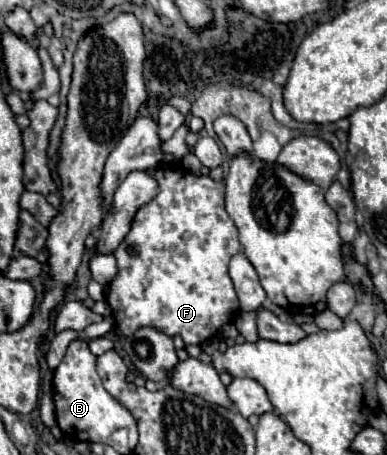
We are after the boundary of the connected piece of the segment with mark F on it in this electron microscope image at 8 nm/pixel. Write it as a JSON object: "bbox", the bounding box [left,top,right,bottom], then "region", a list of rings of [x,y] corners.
{"bbox":[107,162,241,346],"region":[[[179,162],[163,168],[149,168],[149,174],[157,180],[159,192],[149,204],[137,210],[129,234],[115,252],[117,276],[109,284],[107,302],[113,310],[117,328],[125,336],[131,336],[139,326],[151,326],[167,336],[179,334],[187,346],[203,344],[215,336],[223,324],[239,316],[239,298],[227,274],[227,266],[231,256],[241,250],[241,244],[237,240],[237,226],[223,208],[225,184],[215,182],[211,176],[197,176]]]}

